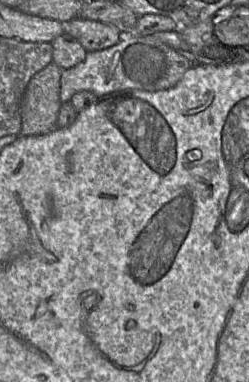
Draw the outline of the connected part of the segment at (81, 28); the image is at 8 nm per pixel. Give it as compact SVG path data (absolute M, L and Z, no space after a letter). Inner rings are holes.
M82 17L62 23L63 34L74 37L87 52L111 47L117 44L124 35L111 24Z

